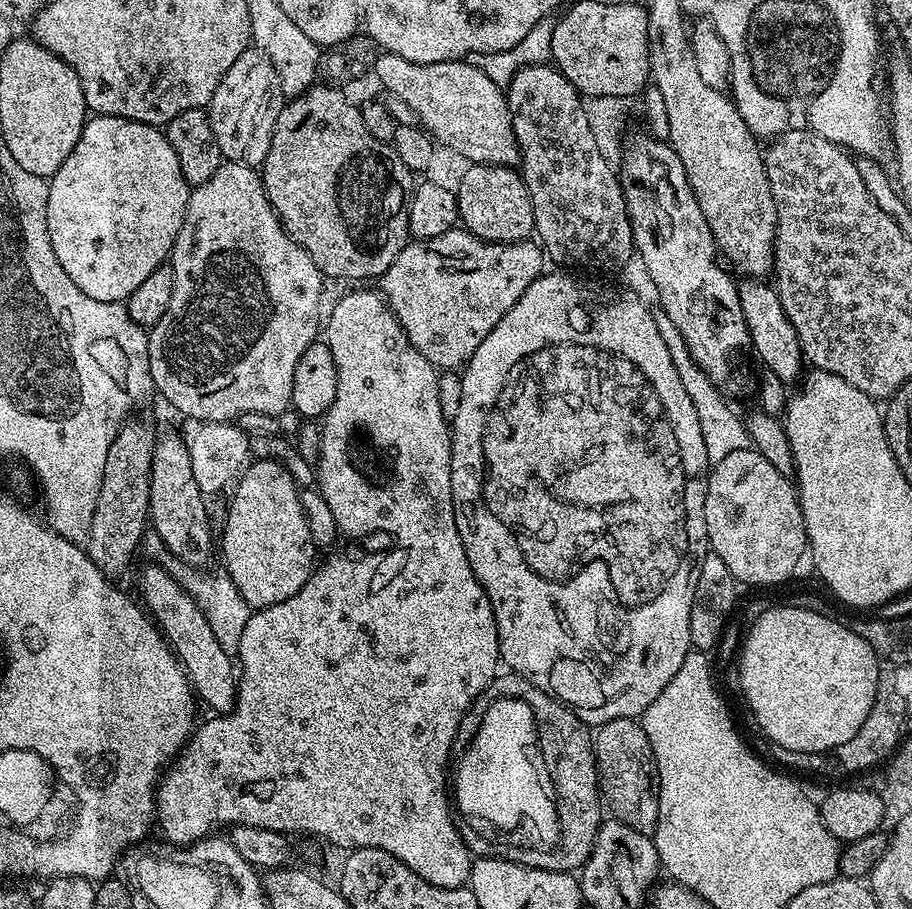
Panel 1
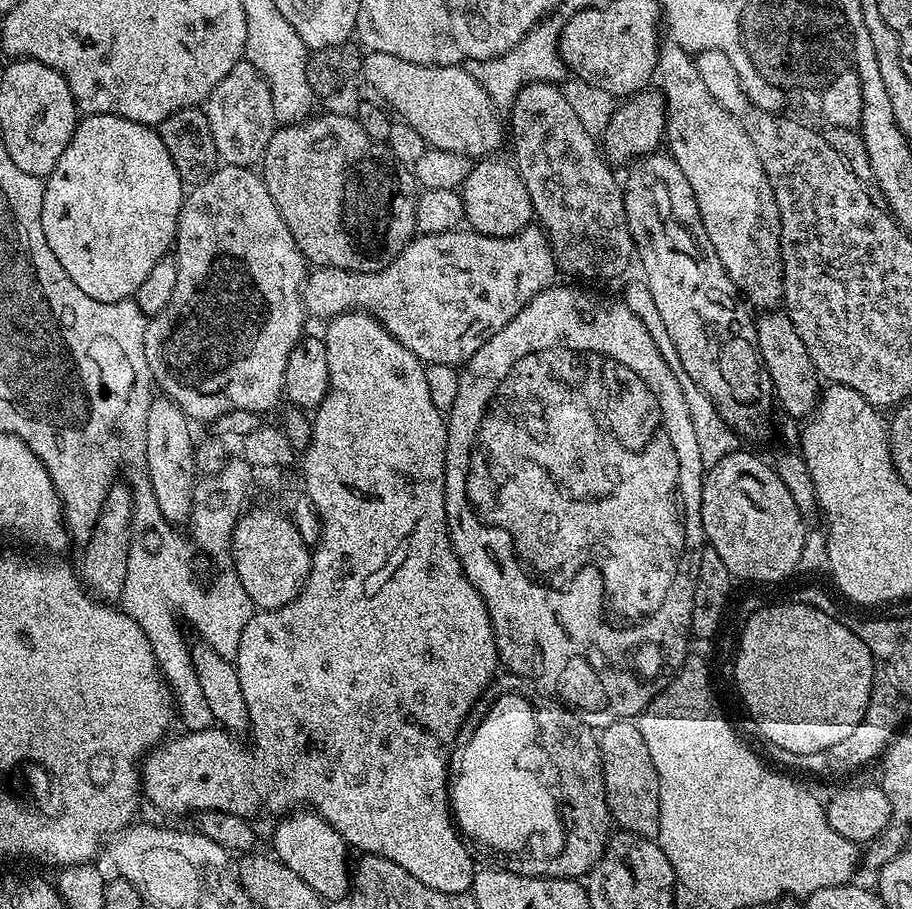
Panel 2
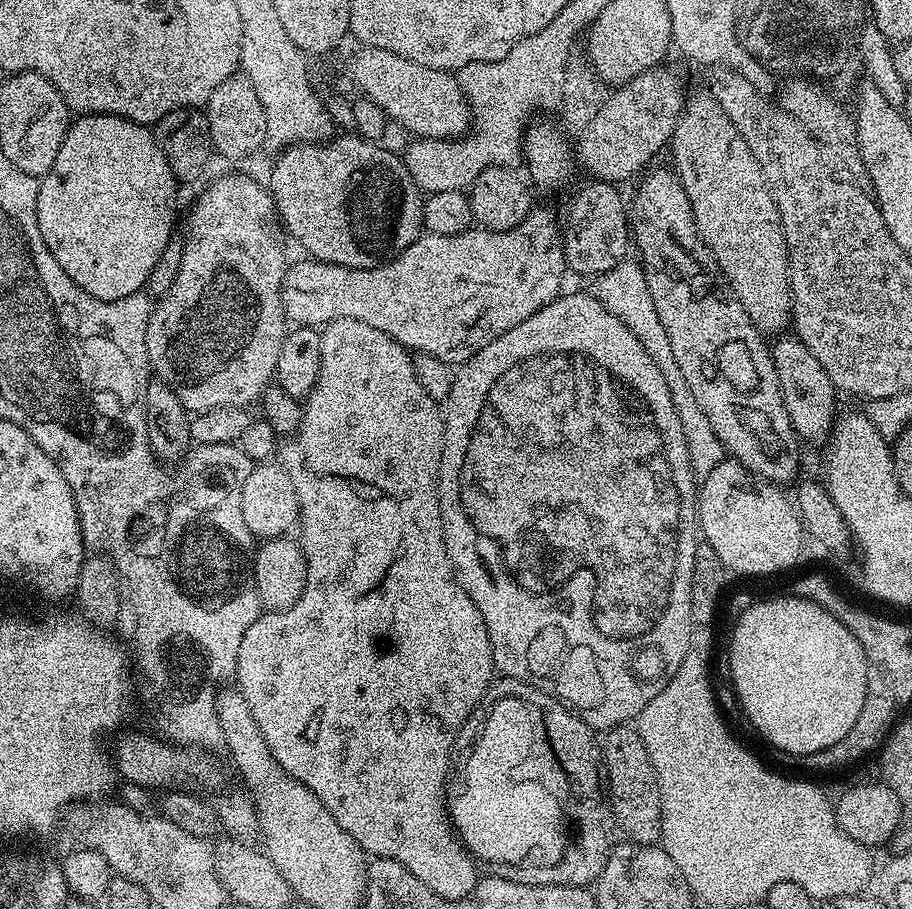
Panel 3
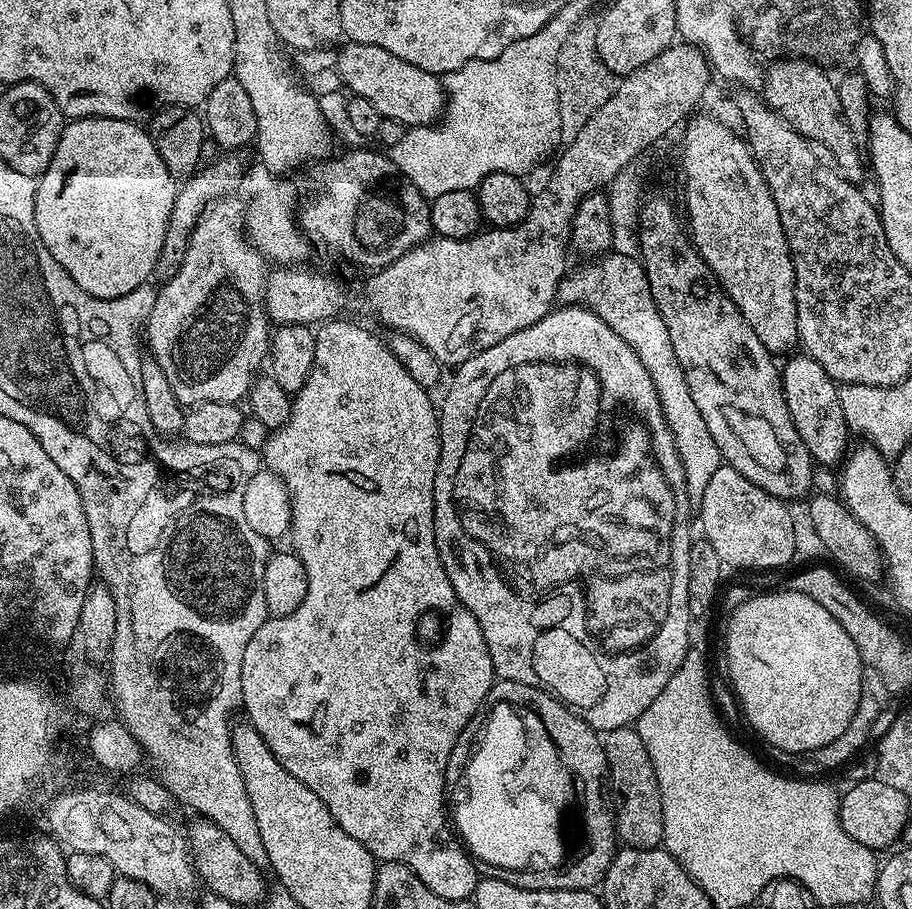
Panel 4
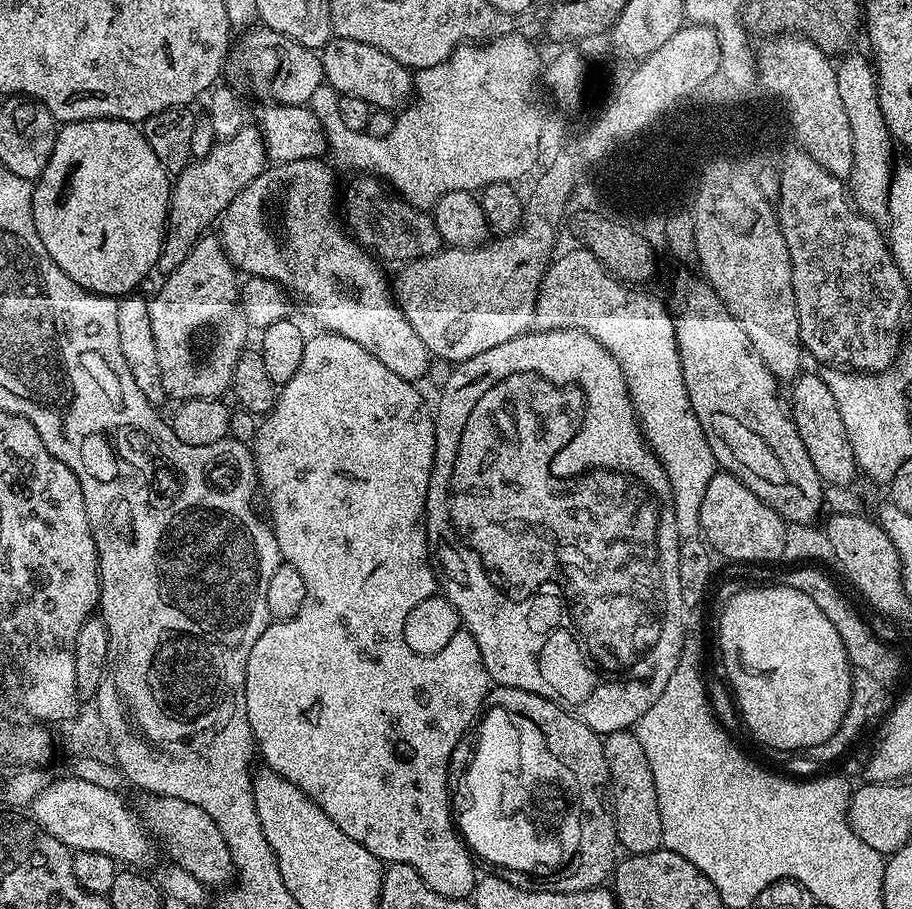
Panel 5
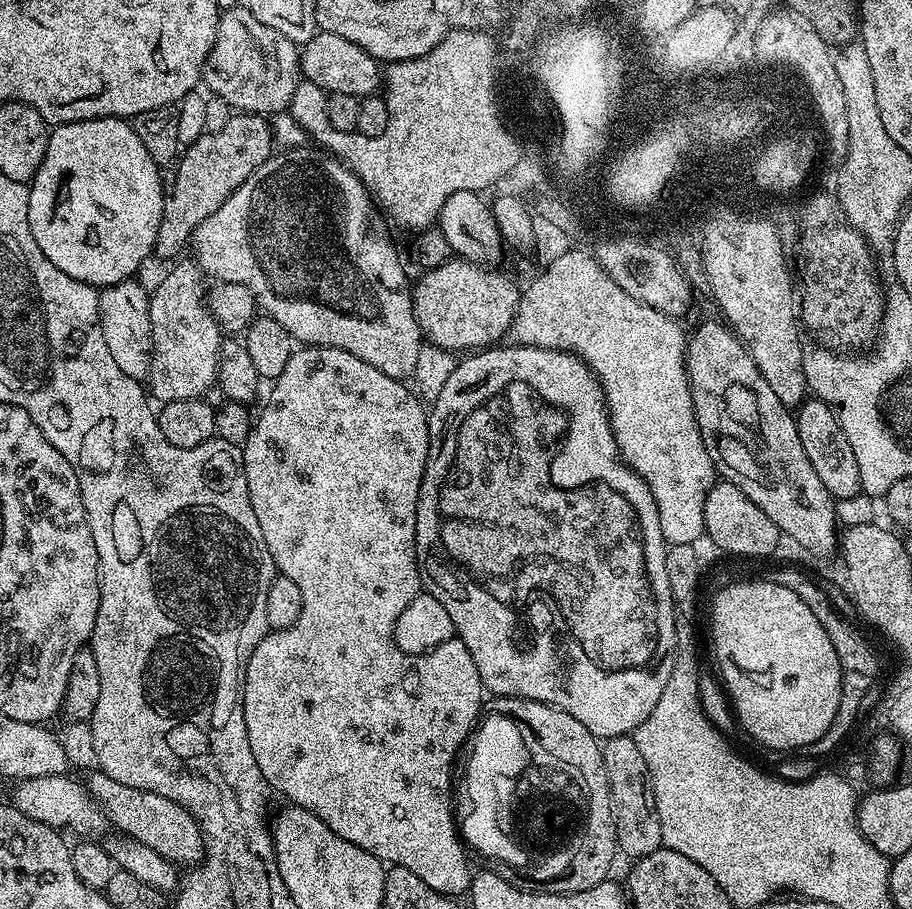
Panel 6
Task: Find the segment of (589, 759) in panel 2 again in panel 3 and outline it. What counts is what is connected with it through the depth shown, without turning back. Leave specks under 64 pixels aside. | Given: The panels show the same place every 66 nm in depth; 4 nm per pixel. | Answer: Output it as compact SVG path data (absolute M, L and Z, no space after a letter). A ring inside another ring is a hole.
M509 679L508 684L497 683L491 689L492 700L503 696L522 698L523 701L532 700L539 703L539 709L544 708L545 719L548 722L549 735L552 744L559 753L560 760L565 768L572 772L576 784L576 813L573 826L575 832L568 842L565 857L562 858L554 869L554 880L557 884L575 884L577 886L591 885L600 877L606 866L606 858L614 847L612 832L614 833L613 815L609 801L606 799L605 789L602 787L602 752L598 747L598 740L594 737L593 729L588 727L585 720L580 719L566 704L561 704L555 696L549 694L543 687L531 682L521 682ZM497 687L497 688L496 688Z

